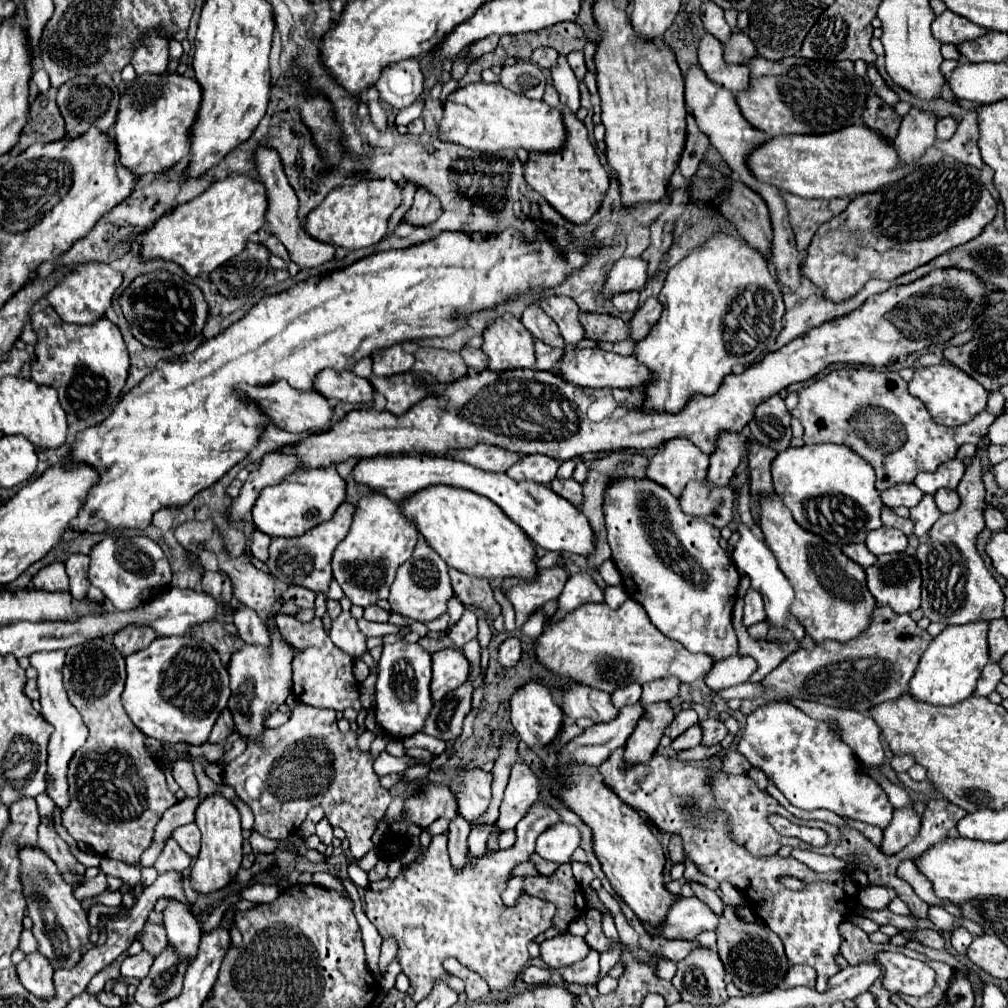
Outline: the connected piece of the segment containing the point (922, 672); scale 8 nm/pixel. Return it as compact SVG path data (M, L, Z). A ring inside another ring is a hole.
M971 622L967 626L947 626L939 636L933 638L929 648L923 652L921 662L909 680L909 692L919 702L953 706L975 694L981 670L989 662L987 648L987 622Z

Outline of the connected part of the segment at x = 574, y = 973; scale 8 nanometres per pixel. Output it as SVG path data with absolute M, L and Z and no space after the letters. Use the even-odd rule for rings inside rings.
M591 950L587 958L583 958L579 964L563 968L561 976L565 978L567 984L595 986L599 982L599 952Z

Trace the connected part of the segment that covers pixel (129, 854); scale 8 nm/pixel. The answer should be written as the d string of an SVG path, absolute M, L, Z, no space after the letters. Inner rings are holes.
M105 638L71 646L63 668L63 684L71 704L89 728L85 746L69 762L71 804L61 814L63 826L77 842L85 842L97 854L137 864L153 838L155 824L177 798L167 790L165 772L145 746L147 736L123 712L119 698L125 686L125 656Z

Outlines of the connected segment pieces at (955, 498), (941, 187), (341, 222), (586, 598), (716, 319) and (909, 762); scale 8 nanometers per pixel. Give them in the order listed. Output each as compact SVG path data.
M943 488L943 490L935 492L935 504L937 504L937 508L939 508L941 512L953 512L953 510L957 510L959 502L961 502L961 500L959 500L959 494L957 494L955 490Z
M945 160L925 164L911 176L905 176L899 184L883 188L883 192L857 196L839 216L833 216L829 222L825 222L807 248L807 258L801 266L801 274L823 290L823 298L831 302L845 302L853 298L871 278L895 280L931 262L943 252L973 240L981 234L981 228L995 218L995 212L997 202L993 194L981 184L979 170L961 162Z
M357 180L345 186L333 188L327 198L307 216L305 230L321 242L329 242L343 248L365 248L377 244L387 234L389 216L403 202L405 182L393 180Z
M587 572L575 574L567 580L563 594L559 596L559 608L549 620L561 620L565 614L569 614L571 610L575 610L587 602L603 602L603 592L595 584L591 574L587 574Z
M717 234L709 238L703 246L695 248L687 258L683 258L675 268L667 272L665 286L659 294L663 304L663 314L651 332L635 342L633 356L649 368L655 380L645 386L645 400L641 408L647 412L681 412L697 394L715 394L723 378L733 372L737 364L751 366L757 356L769 352L783 328L781 320L785 314L779 288L769 272L767 260L753 248L739 244L737 240Z
M901 754L901 756L891 758L891 766L895 772L907 772L913 764L915 764L915 758L911 754Z

